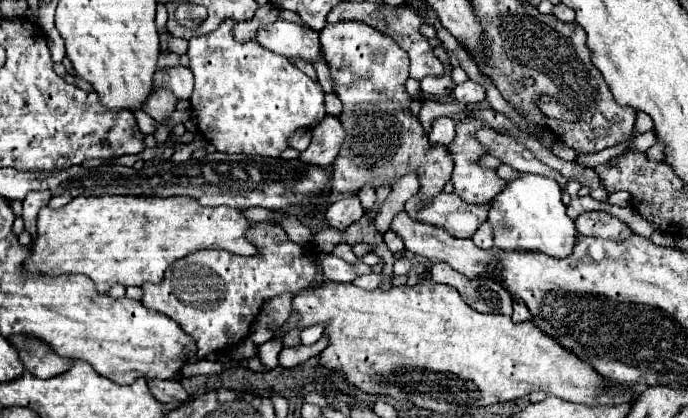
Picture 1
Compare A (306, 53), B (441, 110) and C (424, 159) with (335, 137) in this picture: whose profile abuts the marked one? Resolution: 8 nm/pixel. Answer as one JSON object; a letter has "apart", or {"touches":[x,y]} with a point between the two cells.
{"A":"apart","B":"apart","C":{"touches":[343,143]}}

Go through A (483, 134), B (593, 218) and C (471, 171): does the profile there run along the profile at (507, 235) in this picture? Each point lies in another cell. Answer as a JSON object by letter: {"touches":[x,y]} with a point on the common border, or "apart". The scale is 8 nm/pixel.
{"A":{"touches":[543,174]},"B":{"touches":[575,227]},"C":{"touches":[498,192]}}

